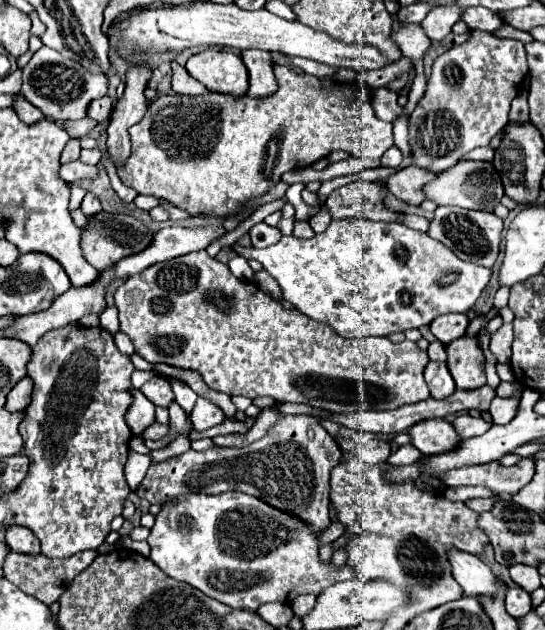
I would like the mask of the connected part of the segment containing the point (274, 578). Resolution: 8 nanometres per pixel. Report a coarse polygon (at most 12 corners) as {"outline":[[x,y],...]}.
{"outline":[[242,492],[164,502],[164,574],[258,610],[354,576]]}

